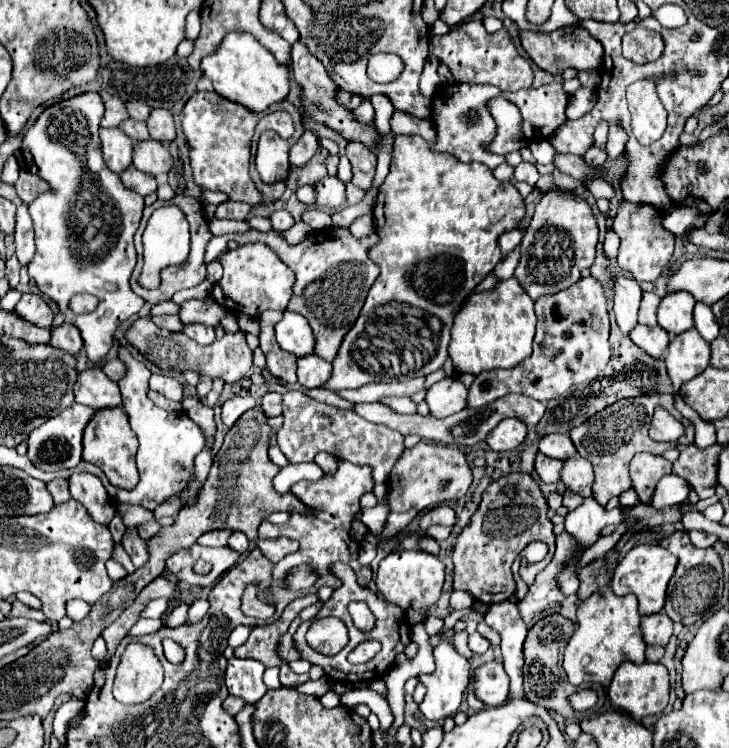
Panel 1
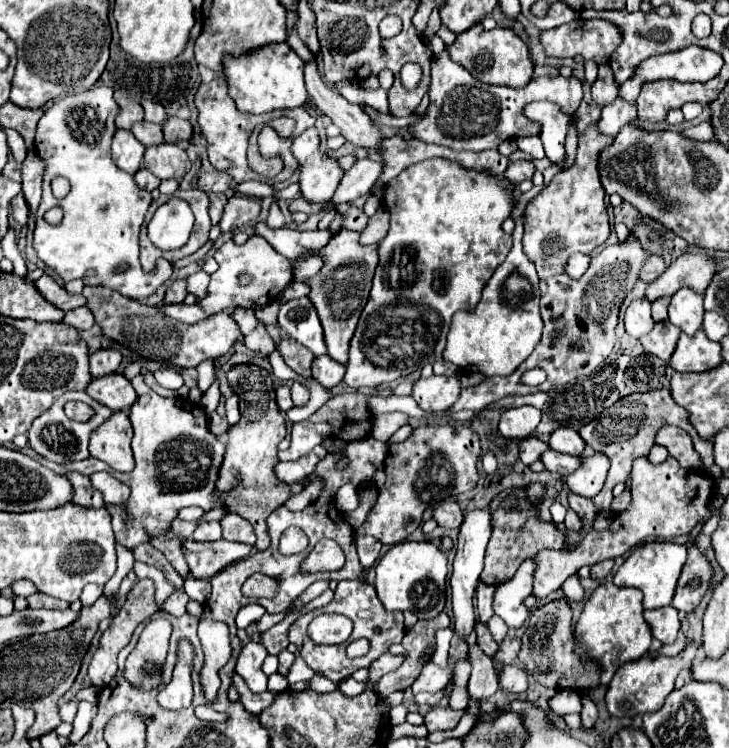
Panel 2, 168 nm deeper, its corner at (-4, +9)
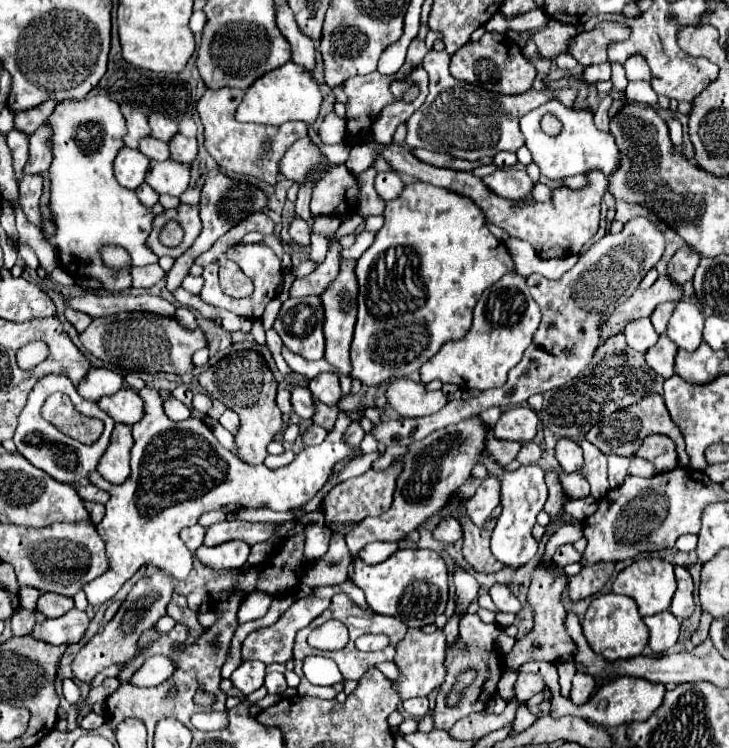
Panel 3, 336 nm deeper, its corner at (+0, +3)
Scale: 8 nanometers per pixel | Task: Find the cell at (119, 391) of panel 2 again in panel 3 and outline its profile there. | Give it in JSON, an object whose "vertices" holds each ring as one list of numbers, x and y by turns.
{"vertices":[[120,389,114,395,102,397,98,401,98,407,108,413,116,423,126,423,134,425,134,421,142,419,142,399,134,389]]}

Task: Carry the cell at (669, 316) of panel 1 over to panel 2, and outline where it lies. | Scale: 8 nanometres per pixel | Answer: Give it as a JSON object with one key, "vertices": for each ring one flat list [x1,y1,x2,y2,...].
{"vertices":[[688,287,676,291,668,309,670,321,686,335,694,335,702,327,702,317,704,317,702,301,704,297,690,291]]}

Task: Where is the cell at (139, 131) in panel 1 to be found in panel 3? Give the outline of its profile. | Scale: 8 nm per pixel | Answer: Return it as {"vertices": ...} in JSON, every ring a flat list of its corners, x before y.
{"vertices":[[144,137,142,141,140,141,140,147,138,147,148,159,156,159,156,161,164,161,164,159,168,159,170,155,168,155,168,145,166,143,162,143,162,141,158,141,158,139,154,139,154,137]]}

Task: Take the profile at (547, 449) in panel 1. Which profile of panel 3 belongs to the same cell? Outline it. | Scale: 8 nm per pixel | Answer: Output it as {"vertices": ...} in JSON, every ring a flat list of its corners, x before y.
{"vertices":[[560,439,556,443,556,459,560,461,564,473,574,473,582,465,582,449,576,445,576,441]]}

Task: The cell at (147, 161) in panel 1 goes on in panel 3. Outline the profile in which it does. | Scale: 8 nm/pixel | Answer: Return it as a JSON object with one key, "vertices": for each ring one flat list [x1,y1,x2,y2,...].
{"vertices":[[166,159,166,161,150,161,146,183,154,187,158,193,168,193,180,197,188,187,190,171,178,161]]}

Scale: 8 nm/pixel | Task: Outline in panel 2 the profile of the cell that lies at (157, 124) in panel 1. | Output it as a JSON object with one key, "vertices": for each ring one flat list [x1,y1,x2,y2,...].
{"vertices":[[168,117,162,129,164,129,166,143,188,143,194,133,190,121,184,121,178,117]]}

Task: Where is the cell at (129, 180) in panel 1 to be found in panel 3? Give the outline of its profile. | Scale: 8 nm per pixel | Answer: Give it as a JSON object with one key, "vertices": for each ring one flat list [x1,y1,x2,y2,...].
{"vertices":[[142,183,142,185,136,189,136,195,138,195,138,199,140,199,144,205,148,205,148,207,152,207,152,205,158,201,158,193,156,193,148,183]]}

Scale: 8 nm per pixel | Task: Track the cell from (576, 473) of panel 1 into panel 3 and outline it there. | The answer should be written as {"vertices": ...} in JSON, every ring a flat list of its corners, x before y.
{"vertices":[[526,443,518,453,518,461,522,465,536,465,540,457,542,457,542,449,536,443]]}

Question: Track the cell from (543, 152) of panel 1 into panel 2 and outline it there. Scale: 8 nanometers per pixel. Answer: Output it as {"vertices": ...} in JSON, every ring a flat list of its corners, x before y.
{"vertices":[[536,101,524,107,524,115,540,125,540,139,550,163,564,161,564,141,570,125,578,123,576,113,564,113,556,103]]}

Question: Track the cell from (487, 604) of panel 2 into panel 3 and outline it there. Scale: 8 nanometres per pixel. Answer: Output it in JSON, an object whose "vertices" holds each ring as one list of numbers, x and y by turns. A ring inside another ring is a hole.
{"vertices":[[468,613,466,617,462,617,462,621,460,621,460,635,446,649,446,669,448,669,448,675,446,675,446,681,442,683,442,687,440,687,440,693,438,693,438,699,436,699,436,709,432,711,434,729,450,731,452,725,458,719,462,719,462,717,466,717,466,715,470,715,474,711,484,711,486,709,486,701,496,693,498,679,504,673,504,663,502,663,500,653,496,649,496,639,498,639,500,633,502,633,500,625,488,625,476,613,472,613,472,615],[466,671,474,671,476,677,474,677,474,681,468,687,464,687,460,701,454,707,450,707,446,703,446,699,452,693,454,685,458,683,458,677,462,673,466,673]]}

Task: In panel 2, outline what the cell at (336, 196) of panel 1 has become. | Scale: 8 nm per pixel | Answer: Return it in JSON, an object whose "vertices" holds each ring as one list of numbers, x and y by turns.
{"vertices":[[310,127,292,143,292,155,300,169,300,189,308,201,330,201,344,171,338,159,330,159,320,151,317,129]]}

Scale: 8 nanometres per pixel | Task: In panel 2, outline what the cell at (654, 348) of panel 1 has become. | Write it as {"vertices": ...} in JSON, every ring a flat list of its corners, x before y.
{"vertices":[[662,321,662,323,656,323,654,329,640,339,640,343,650,355,660,357,662,361,670,361,676,349,678,335,680,335,678,327,674,327,670,321]]}

